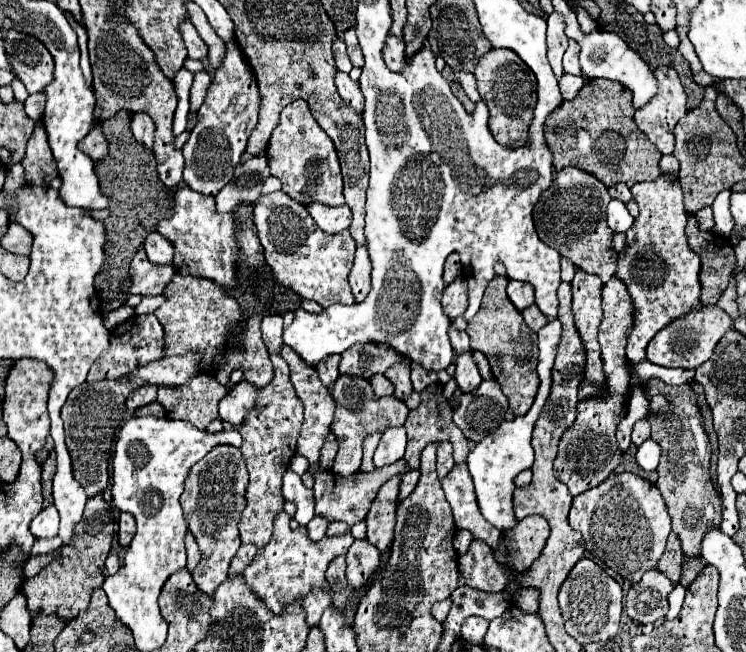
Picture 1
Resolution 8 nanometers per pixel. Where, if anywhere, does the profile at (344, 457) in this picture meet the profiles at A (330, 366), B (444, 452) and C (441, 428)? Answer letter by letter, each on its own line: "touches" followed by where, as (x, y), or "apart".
A: touches (334, 382)
B: apart
C: touches (407, 417)

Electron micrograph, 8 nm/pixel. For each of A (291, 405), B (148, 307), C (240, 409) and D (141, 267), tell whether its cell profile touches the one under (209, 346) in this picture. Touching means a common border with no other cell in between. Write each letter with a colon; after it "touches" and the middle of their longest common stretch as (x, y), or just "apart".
A: touches (272, 374)
B: touches (160, 305)
C: touches (250, 383)
D: touches (168, 282)

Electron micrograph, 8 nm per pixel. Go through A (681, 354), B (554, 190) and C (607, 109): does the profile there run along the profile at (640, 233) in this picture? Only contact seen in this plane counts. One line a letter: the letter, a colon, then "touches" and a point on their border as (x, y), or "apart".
A: touches (663, 327)
B: touches (616, 264)
C: touches (645, 181)

